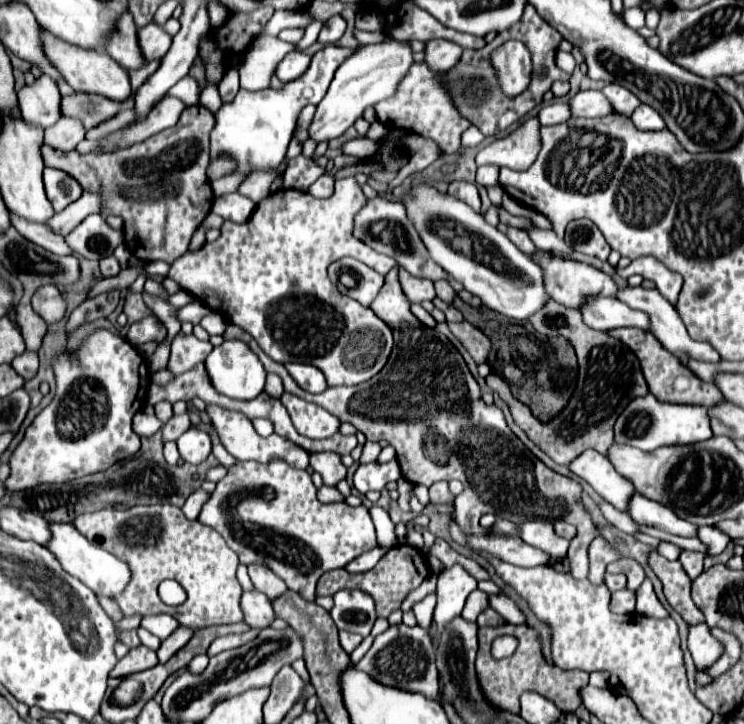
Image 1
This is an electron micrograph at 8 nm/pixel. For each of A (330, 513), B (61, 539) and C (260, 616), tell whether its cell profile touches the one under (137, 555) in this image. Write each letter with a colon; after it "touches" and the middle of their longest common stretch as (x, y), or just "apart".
A: touches (221, 537)
B: touches (107, 551)
C: touches (241, 606)

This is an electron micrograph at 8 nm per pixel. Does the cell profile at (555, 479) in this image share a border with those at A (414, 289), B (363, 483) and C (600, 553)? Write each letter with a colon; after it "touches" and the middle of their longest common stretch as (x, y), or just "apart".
A: touches (401, 286)
B: touches (399, 467)
C: touches (591, 541)

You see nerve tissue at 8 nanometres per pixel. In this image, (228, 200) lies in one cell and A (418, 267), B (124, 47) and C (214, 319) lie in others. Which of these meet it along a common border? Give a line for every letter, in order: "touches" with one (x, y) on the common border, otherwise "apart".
A: apart
B: apart
C: apart

